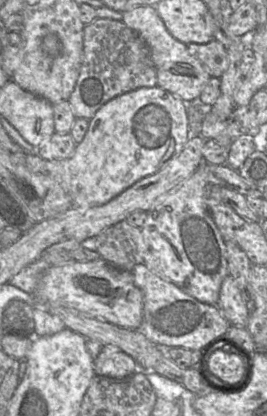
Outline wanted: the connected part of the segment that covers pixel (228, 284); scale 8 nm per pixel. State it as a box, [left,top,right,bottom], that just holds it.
[217,275,250,327]

